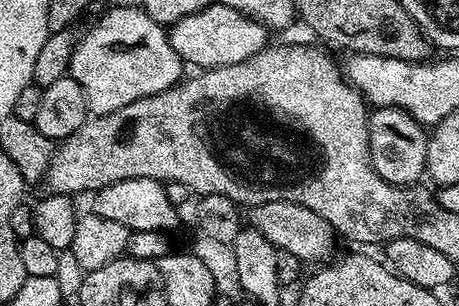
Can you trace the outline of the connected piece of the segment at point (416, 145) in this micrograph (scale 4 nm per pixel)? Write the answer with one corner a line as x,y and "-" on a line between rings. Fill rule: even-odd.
378,107
368,116
368,144
372,168
395,187
411,187
425,178
428,165
429,132
410,113
397,107

